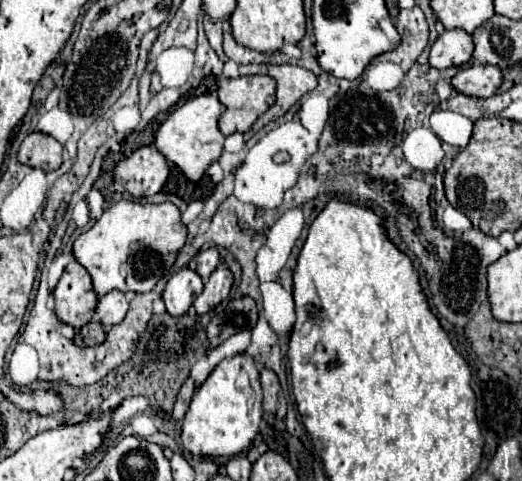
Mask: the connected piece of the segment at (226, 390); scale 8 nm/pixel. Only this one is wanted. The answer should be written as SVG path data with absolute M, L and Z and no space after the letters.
M248 354L222 360L208 380L194 392L182 420L182 446L198 456L238 456L250 448L262 422L262 388L256 362Z

